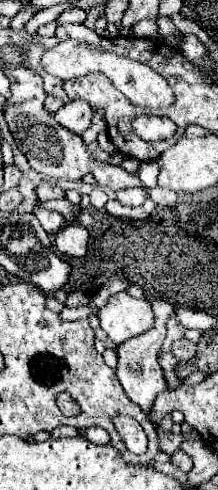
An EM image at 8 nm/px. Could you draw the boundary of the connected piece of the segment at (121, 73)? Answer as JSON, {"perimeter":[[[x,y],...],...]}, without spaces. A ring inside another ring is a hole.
{"perimeter":[[[68,38],[68,40],[58,42],[52,50],[48,50],[42,56],[42,66],[46,68],[46,72],[58,76],[60,80],[70,80],[70,78],[84,76],[90,72],[102,72],[134,106],[140,106],[140,108],[168,108],[174,104],[174,92],[170,90],[168,82],[164,82],[164,78],[158,72],[154,72],[146,64],[108,52],[102,46],[90,46],[74,38]]]}

